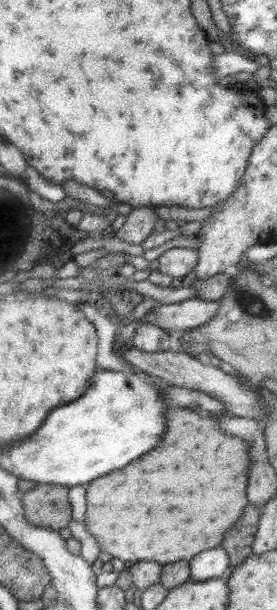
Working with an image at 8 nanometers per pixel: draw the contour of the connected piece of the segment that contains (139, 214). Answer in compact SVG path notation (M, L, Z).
M143 206L132 208L126 215L126 219L123 225L114 232L114 236L123 243L140 245L152 233L153 225L159 217L155 215L153 207Z

